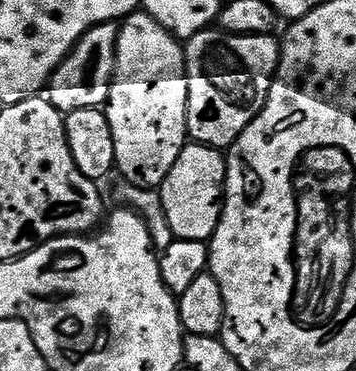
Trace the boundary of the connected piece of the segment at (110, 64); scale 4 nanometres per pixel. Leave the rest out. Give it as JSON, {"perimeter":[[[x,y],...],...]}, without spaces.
{"perimeter":[[[97,25],[74,44],[74,49],[50,76],[48,100],[52,107],[65,115],[81,109],[97,109],[105,106],[110,94],[110,82],[114,80],[114,56],[118,42],[118,25]]]}

